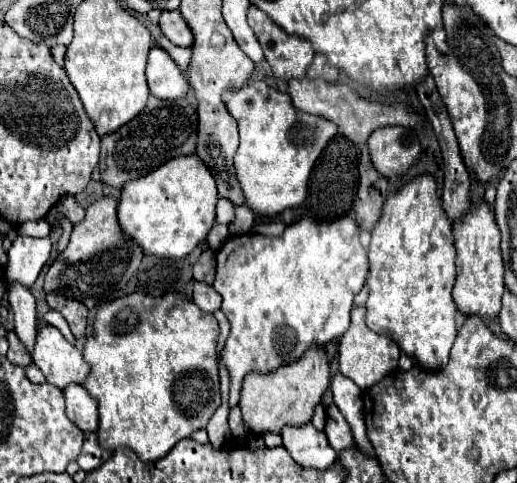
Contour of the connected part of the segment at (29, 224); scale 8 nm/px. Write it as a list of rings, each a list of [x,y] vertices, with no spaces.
[[[40,219],[40,221],[26,221],[16,227],[18,235],[32,235],[32,237],[46,237],[50,233],[50,225]]]

